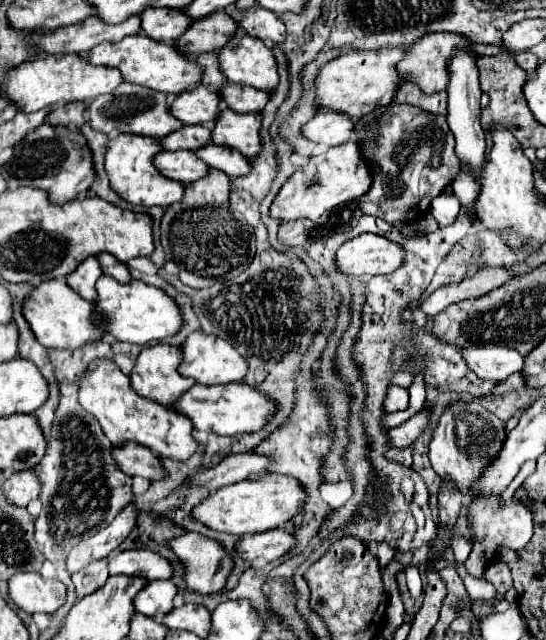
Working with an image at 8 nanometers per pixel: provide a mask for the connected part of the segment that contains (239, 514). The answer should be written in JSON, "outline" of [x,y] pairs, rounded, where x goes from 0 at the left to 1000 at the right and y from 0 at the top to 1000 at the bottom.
{"outline":[[[484,741],[465,750],[447,750],[396,766],[388,775],[355,791],[355,809],[399,831],[429,838],[458,838],[520,822],[527,813],[535,813],[542,803],[553,800],[557,784],[560,784],[560,766],[553,753],[520,741]]]}

